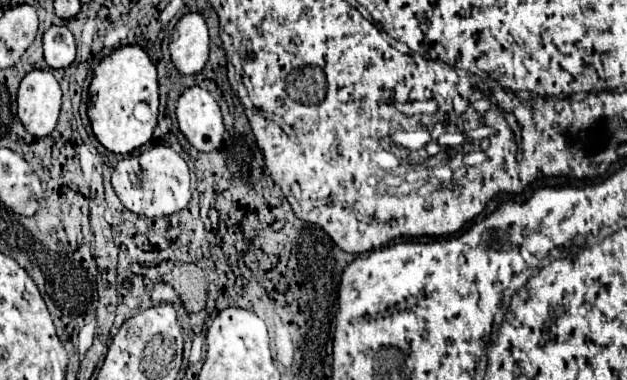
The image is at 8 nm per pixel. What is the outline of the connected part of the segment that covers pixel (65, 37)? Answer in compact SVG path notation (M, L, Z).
M61 25L61 27L51 27L43 35L43 51L45 51L45 61L53 69L63 69L69 67L75 61L75 39L73 33Z

